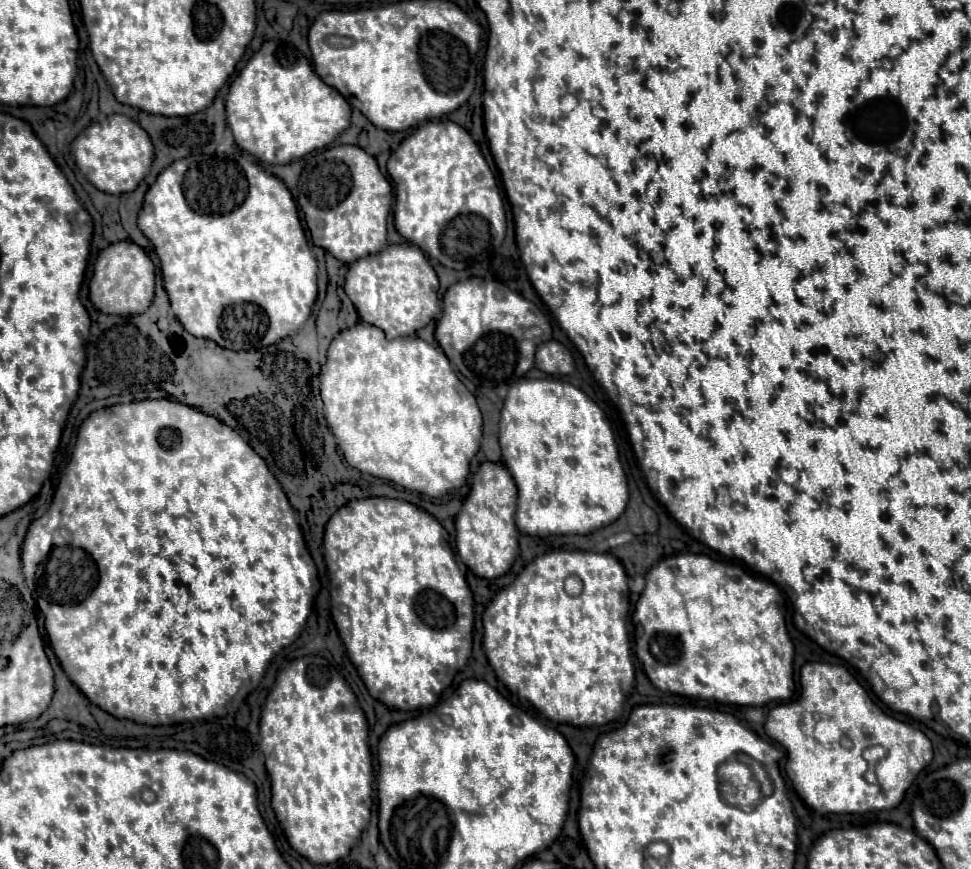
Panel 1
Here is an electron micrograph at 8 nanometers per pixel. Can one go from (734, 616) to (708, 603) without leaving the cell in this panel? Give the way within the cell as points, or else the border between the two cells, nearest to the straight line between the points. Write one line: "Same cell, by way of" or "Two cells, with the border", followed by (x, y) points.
Same cell, by way of (726, 610), (717, 615), (709, 618)

